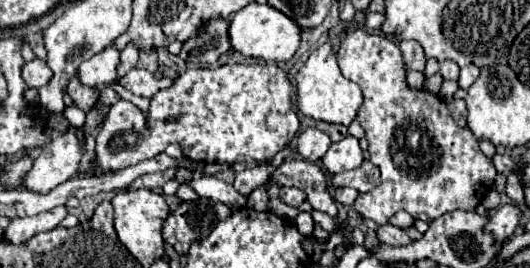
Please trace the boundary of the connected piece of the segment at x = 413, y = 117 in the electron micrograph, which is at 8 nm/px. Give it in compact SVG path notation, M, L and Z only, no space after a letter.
M355 30L341 42L337 62L343 76L359 84L359 88L363 90L363 104L357 112L357 120L365 130L371 162L381 168L379 186L368 193L359 194L354 202L357 213L383 225L388 223L397 210L407 210L413 218L425 222L431 222L451 210L475 210L483 196L493 188L497 170L479 150L479 140L475 138L475 134L455 124L447 110L447 104L439 96L425 90L409 88L405 78L407 66L403 62L399 44L383 34L367 34L365 30Z

